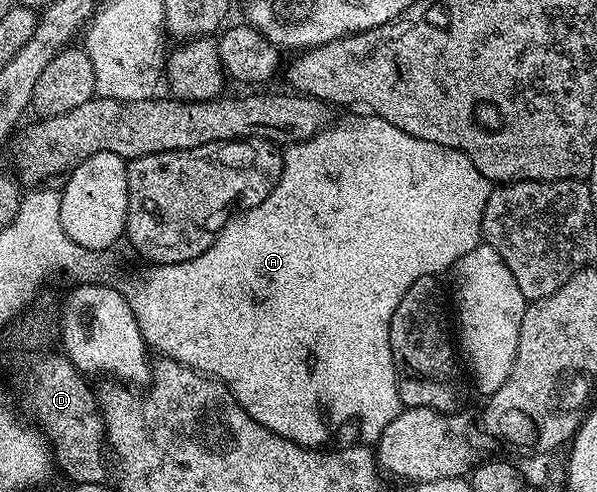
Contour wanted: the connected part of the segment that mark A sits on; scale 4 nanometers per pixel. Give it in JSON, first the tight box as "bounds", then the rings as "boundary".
{"bounds":[145,116,494,447],"boundary":[[[364,116],[353,117],[346,125],[330,124],[324,131],[317,133],[311,139],[290,144],[284,150],[281,163],[281,177],[271,191],[271,195],[267,195],[267,199],[263,199],[263,203],[252,205],[249,209],[240,210],[236,215],[230,217],[228,223],[213,238],[211,247],[207,247],[207,251],[203,251],[203,255],[195,255],[195,259],[187,259],[181,263],[181,279],[179,279],[179,275],[177,275],[177,271],[175,271],[173,265],[173,291],[161,293],[161,295],[149,293],[149,338],[145,340],[145,344],[149,346],[154,354],[161,353],[157,355],[171,361],[178,361],[179,364],[185,365],[188,369],[196,369],[198,373],[203,373],[206,377],[217,378],[222,385],[229,387],[230,393],[241,404],[243,411],[247,411],[247,415],[251,415],[251,419],[255,419],[260,425],[267,427],[275,435],[285,437],[289,441],[294,441],[296,445],[304,445],[306,447],[324,446],[325,429],[321,426],[321,405],[334,417],[334,422],[340,423],[356,418],[356,421],[360,425],[361,437],[369,443],[376,442],[377,438],[381,436],[381,433],[387,427],[387,423],[391,423],[391,419],[395,419],[400,415],[403,406],[399,399],[399,391],[397,390],[397,368],[393,362],[391,347],[389,346],[391,315],[399,303],[399,299],[405,294],[405,289],[411,287],[411,283],[415,283],[415,279],[441,275],[444,269],[445,272],[452,270],[454,263],[459,259],[463,259],[463,255],[467,255],[467,251],[475,251],[475,247],[482,244],[481,224],[483,223],[483,211],[485,210],[487,199],[494,191],[494,186],[488,179],[483,175],[479,175],[479,171],[475,171],[475,163],[471,163],[471,159],[467,159],[467,155],[463,155],[458,149],[443,147],[439,143],[427,143],[427,139],[415,139],[415,135],[407,135],[407,131],[399,131],[399,127],[387,123],[381,117]]]}

